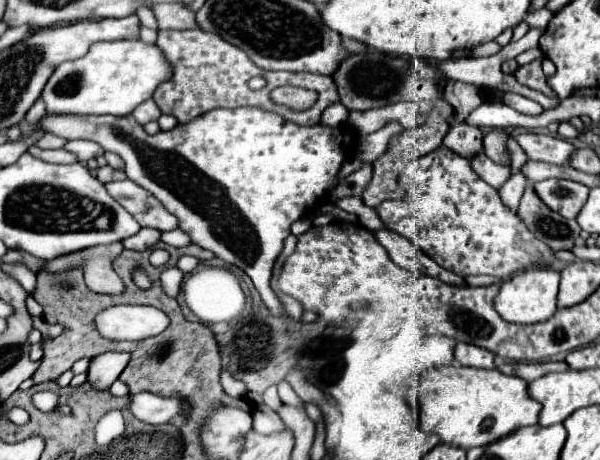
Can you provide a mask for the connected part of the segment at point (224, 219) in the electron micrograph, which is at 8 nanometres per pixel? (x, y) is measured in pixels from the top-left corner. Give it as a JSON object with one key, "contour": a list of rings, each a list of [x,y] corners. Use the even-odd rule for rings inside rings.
{"contour":[[[219,108],[211,110],[189,124],[175,126],[169,132],[149,136],[133,116],[53,116],[45,114],[39,122],[43,132],[51,132],[65,140],[93,140],[103,150],[115,152],[125,162],[129,180],[149,190],[171,214],[179,218],[179,228],[191,236],[193,244],[209,250],[227,264],[241,268],[255,284],[261,300],[273,316],[285,318],[283,304],[269,286],[275,258],[289,236],[289,226],[305,213],[315,211],[329,188],[337,186],[337,174],[345,162],[343,146],[351,146],[349,134],[331,126],[297,126],[285,122],[279,114],[261,108]]]}

